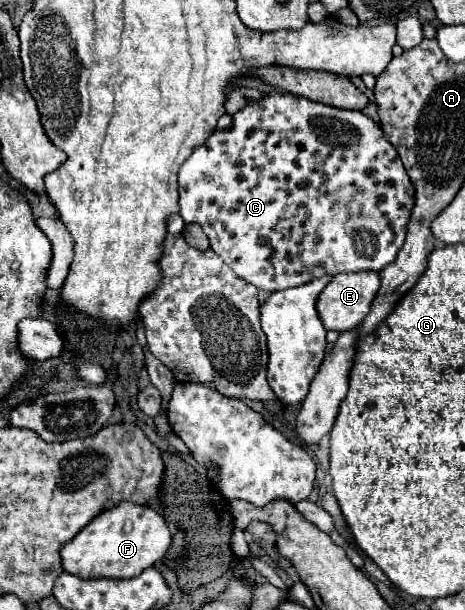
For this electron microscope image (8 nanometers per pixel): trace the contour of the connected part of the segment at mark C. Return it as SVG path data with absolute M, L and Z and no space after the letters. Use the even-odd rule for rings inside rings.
M268 93L260 103L248 105L242 111L232 115L232 125L224 131L214 131L210 139L198 147L192 157L180 167L178 173L180 183L180 215L186 223L198 223L204 233L210 239L212 251L216 251L230 267L232 271L242 277L244 281L256 285L262 291L274 293L290 287L300 287L310 283L316 277L322 275L336 275L336 273L356 273L356 271L382 271L386 265L390 265L400 247L406 239L408 221L414 209L414 185L396 153L392 143L384 137L378 123L374 123L370 117L366 117L362 111L346 111L336 109L324 103L316 103L304 97L296 97L292 93Z

